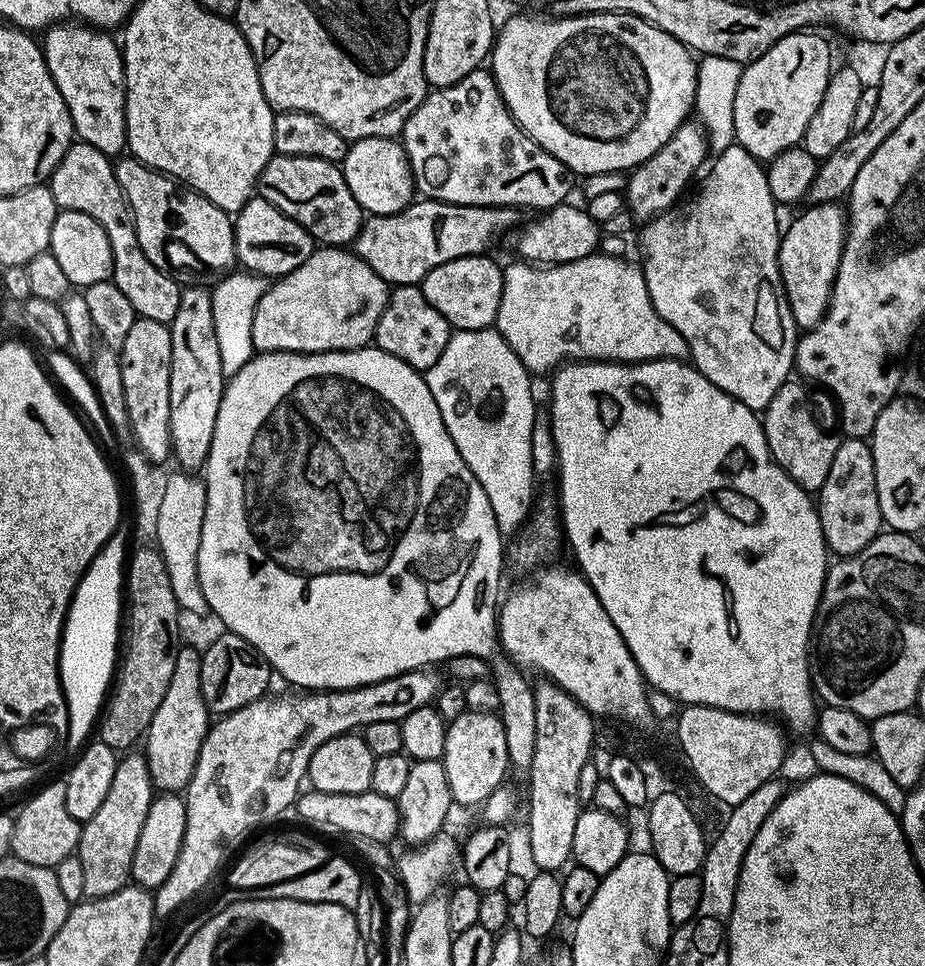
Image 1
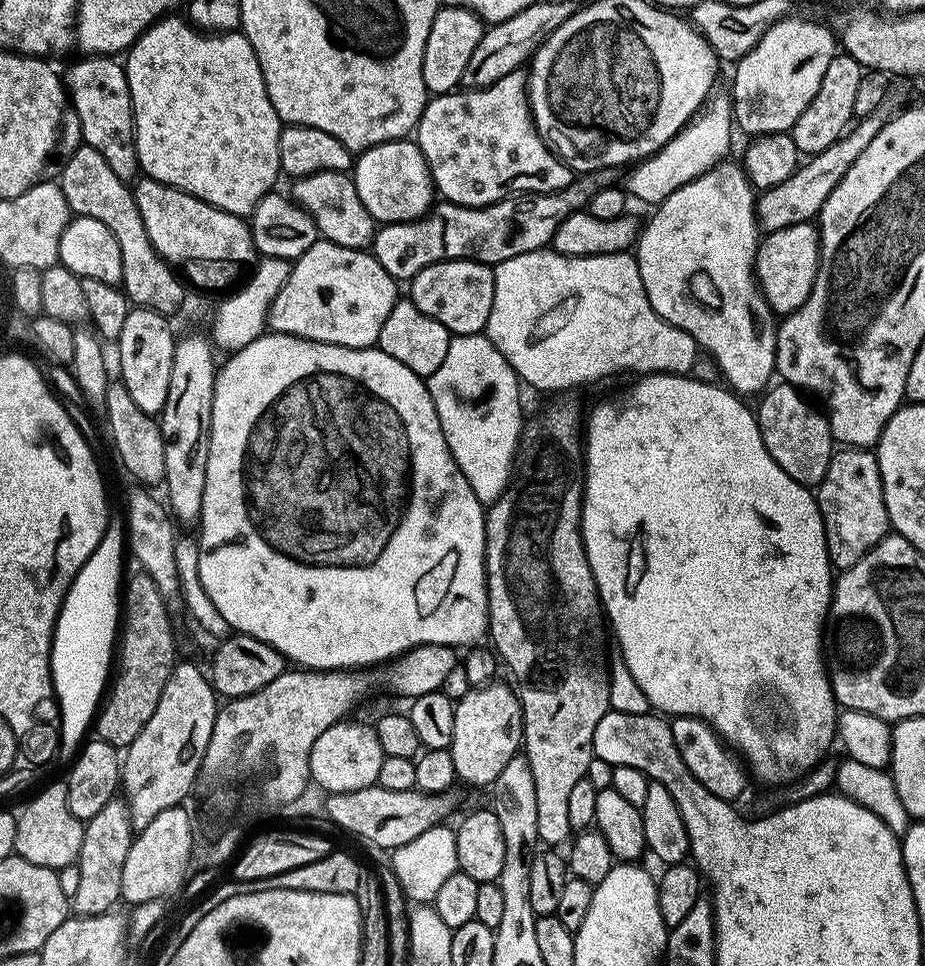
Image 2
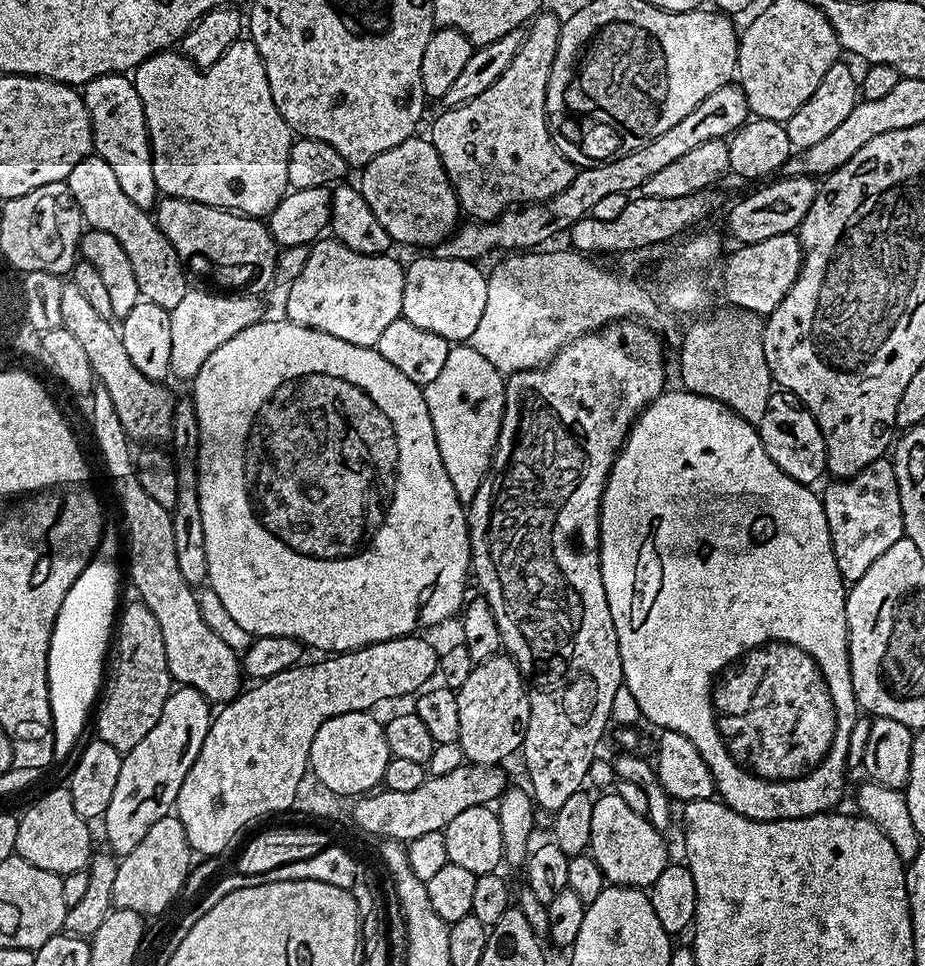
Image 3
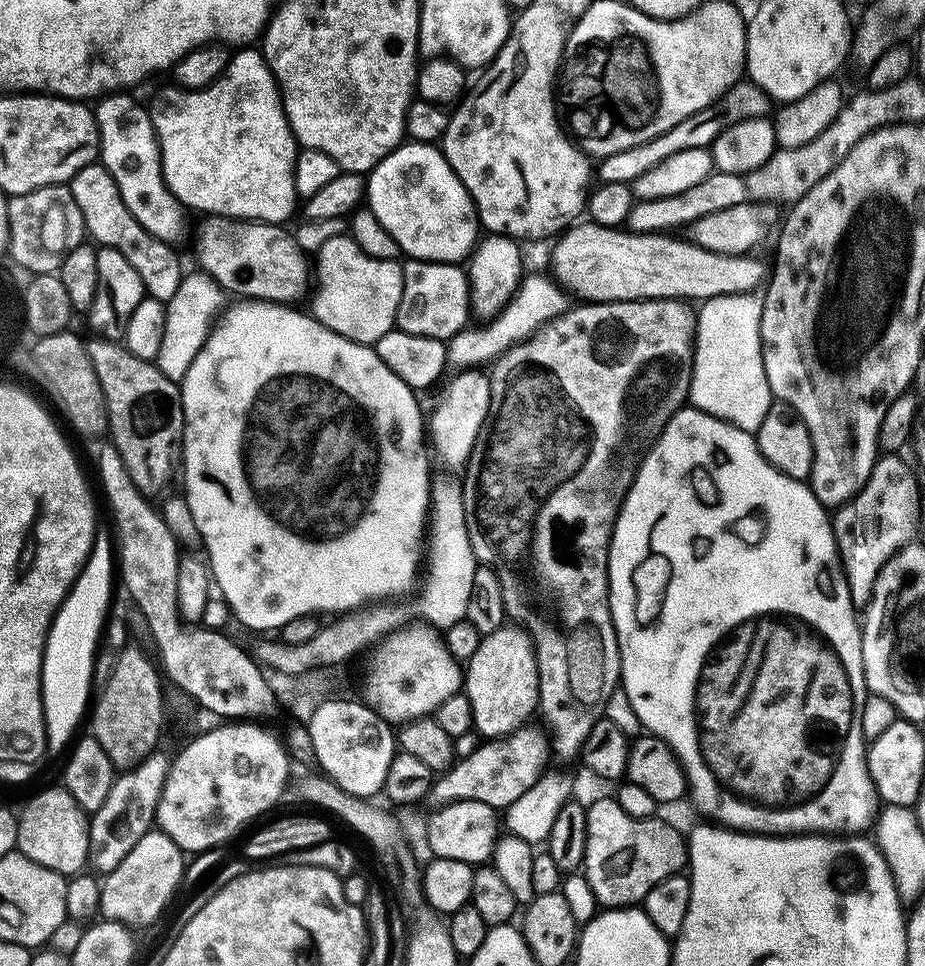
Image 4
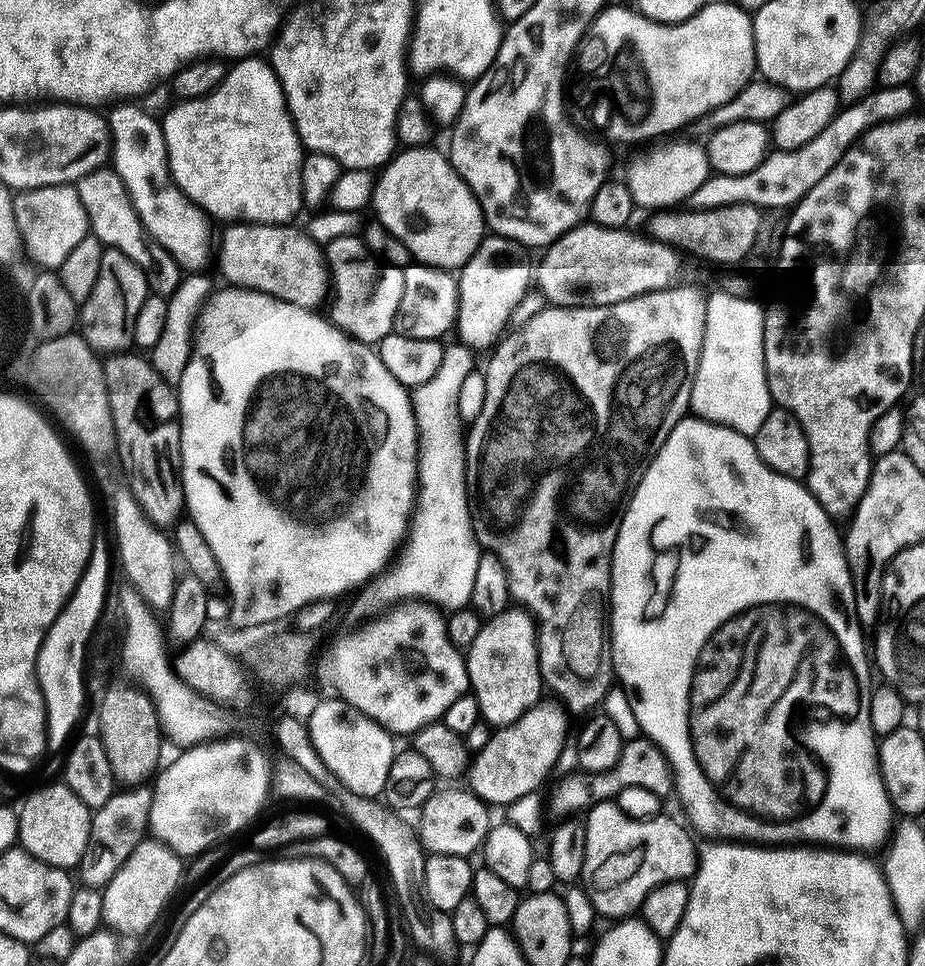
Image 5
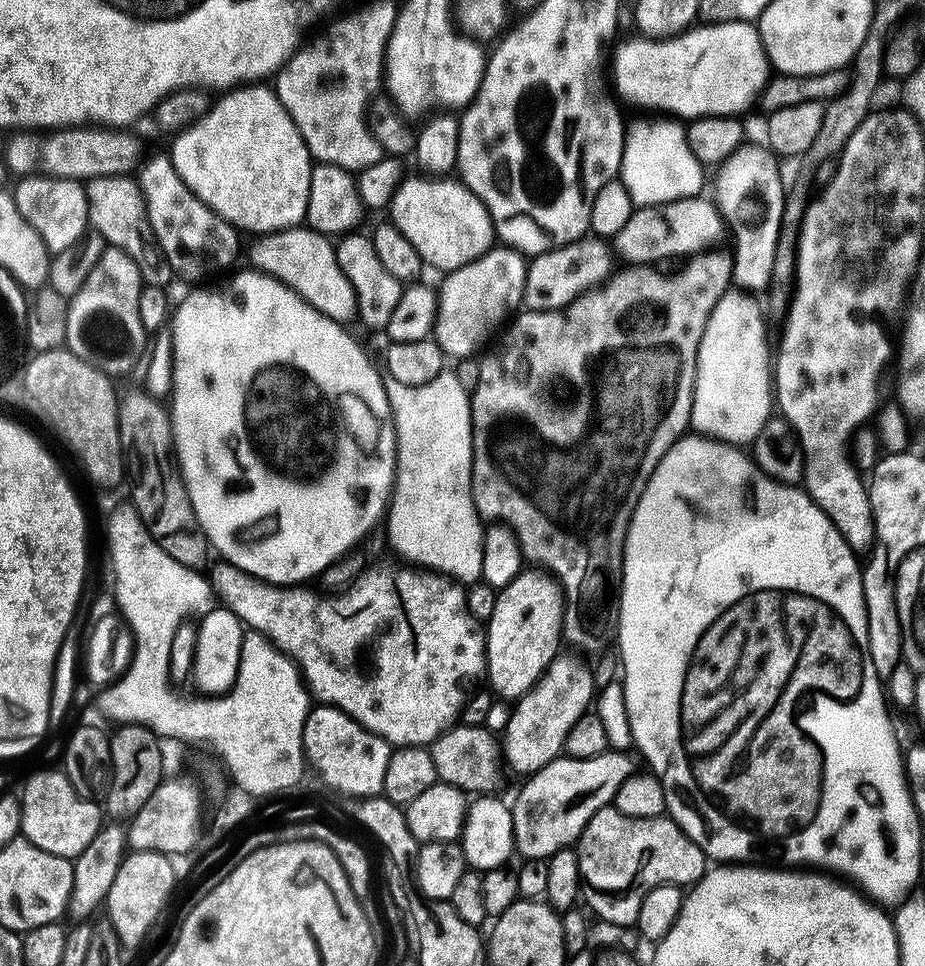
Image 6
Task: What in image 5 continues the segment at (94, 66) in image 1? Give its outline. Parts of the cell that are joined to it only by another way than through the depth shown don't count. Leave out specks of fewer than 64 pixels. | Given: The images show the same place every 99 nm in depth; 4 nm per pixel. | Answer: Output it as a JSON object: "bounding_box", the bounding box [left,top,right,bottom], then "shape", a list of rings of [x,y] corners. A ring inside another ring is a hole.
{"bounding_box":[106,103,214,273],"shape":[[[119,103],[106,116],[108,129],[112,132],[111,159],[115,170],[122,178],[134,210],[144,223],[144,231],[149,237],[163,251],[170,253],[176,265],[185,273],[203,273],[204,267],[214,260],[214,236],[212,240],[209,217],[174,182],[172,172],[168,169],[168,147],[161,121],[143,112],[136,104],[139,103]]]}

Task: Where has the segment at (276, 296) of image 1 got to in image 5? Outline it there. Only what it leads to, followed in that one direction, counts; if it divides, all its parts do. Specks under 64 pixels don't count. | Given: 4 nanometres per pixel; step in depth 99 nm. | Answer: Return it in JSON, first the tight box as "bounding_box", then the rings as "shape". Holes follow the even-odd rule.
{"bounding_box":[326,235,404,346],"shape":[[[359,235],[331,240],[326,245],[326,263],[334,289],[332,323],[353,340],[369,346],[379,345],[382,338],[393,335],[398,302],[402,302],[404,269],[380,263]]]}

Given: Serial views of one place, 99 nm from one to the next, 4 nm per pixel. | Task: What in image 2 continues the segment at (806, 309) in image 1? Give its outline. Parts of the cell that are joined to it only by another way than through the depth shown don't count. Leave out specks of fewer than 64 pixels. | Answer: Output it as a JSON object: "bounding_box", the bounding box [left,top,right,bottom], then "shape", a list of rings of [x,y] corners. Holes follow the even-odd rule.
{"bounding_box":[756,223,820,317],"shape":[[[815,223],[786,226],[786,230],[767,233],[761,239],[760,251],[756,254],[756,278],[777,317],[798,311],[806,298],[810,298],[819,265],[820,233]]]}

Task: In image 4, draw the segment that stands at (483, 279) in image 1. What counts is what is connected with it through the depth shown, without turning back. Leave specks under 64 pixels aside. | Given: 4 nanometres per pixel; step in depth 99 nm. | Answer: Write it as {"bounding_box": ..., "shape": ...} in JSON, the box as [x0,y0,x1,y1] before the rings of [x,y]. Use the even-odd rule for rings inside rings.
{"bounding_box":[395,259,470,342],"shape":[[[409,259],[403,265],[402,298],[398,302],[395,327],[445,342],[469,327],[470,285],[468,273],[459,263],[435,264],[432,260]]]}

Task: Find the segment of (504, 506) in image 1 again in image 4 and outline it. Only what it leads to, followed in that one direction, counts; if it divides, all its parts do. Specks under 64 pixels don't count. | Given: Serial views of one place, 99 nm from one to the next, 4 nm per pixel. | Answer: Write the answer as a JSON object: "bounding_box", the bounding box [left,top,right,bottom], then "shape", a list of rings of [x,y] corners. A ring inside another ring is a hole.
{"bounding_box":[430,370,492,469],"shape":[[[460,370],[456,377],[448,384],[448,389],[440,396],[440,405],[436,413],[430,416],[430,444],[436,452],[452,468],[463,469],[468,464],[472,449],[476,447],[486,428],[486,421],[490,415],[488,407],[492,402],[492,381],[487,375],[484,376],[480,370]]]}

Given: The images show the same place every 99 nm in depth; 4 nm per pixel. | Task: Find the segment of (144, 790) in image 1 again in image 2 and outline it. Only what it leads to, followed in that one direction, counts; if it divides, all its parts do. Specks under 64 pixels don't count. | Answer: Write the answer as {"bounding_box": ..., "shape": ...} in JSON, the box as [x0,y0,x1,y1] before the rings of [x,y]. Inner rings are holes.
{"bounding_box":[70,798,134,916],"shape":[[[113,798],[102,806],[102,811],[87,820],[82,834],[82,850],[76,859],[78,866],[78,891],[70,897],[70,908],[78,916],[97,916],[113,911],[121,903],[122,866],[134,839],[132,819],[123,799]]]}

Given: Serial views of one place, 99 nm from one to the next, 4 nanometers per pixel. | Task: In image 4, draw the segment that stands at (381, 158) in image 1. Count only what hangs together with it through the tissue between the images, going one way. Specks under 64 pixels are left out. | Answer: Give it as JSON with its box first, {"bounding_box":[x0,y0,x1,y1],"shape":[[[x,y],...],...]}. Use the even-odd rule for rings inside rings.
{"bounding_box":[366,142,478,264],"shape":[[[404,142],[366,176],[366,204],[390,230],[401,253],[414,260],[454,264],[478,243],[476,203],[435,143]]]}

